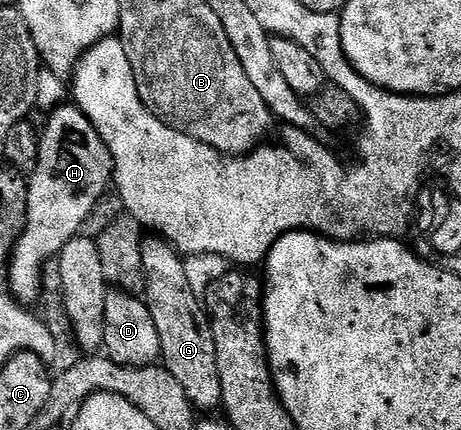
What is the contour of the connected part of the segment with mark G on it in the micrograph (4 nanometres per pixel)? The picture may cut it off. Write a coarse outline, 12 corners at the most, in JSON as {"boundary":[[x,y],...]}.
{"boundary":[[166,239],[142,244],[164,369],[219,411],[212,319]]}

